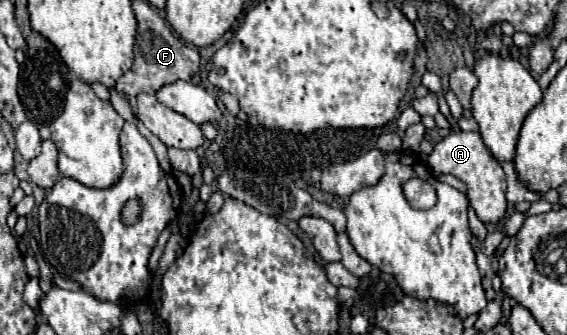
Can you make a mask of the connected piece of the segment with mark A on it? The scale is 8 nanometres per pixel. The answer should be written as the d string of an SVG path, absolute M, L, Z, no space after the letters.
M452 131L448 137L444 137L440 143L434 145L434 151L426 161L428 161L428 169L432 171L434 177L446 173L446 175L454 175L466 183L470 205L474 207L474 211L482 223L498 223L500 219L504 219L506 209L508 209L506 175L504 175L500 163L486 149L480 133Z

